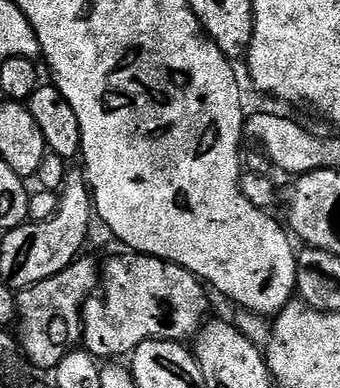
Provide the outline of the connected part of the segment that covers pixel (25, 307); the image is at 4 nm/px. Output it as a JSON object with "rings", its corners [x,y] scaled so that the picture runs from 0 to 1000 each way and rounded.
{"rings":[[[238,660],[182,701],[50,755],[53,881],[91,938],[153,959],[244,869],[244,794],[294,732],[294,686]]]}

